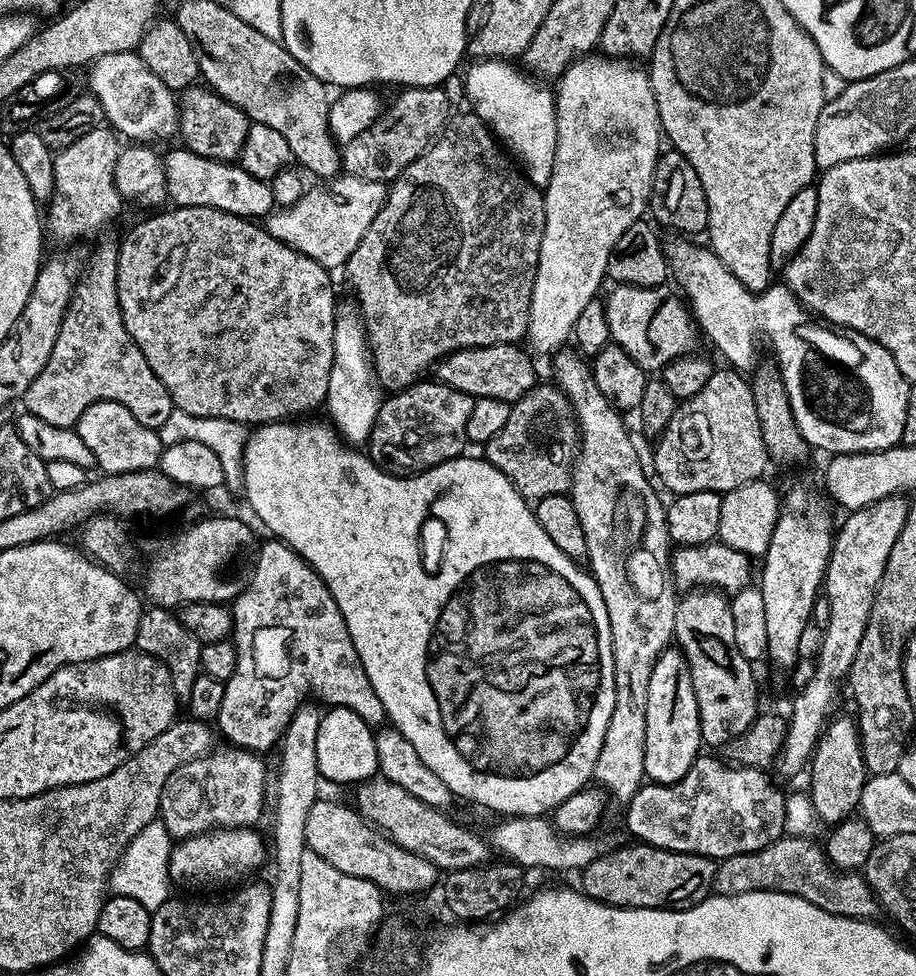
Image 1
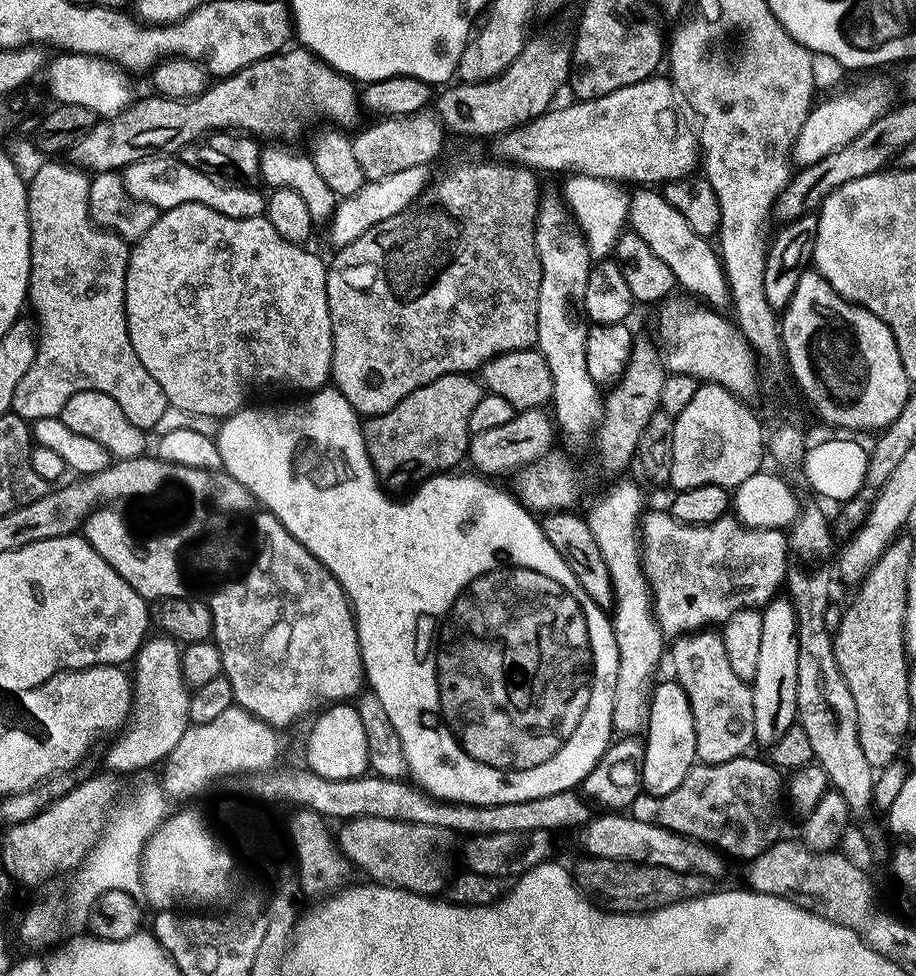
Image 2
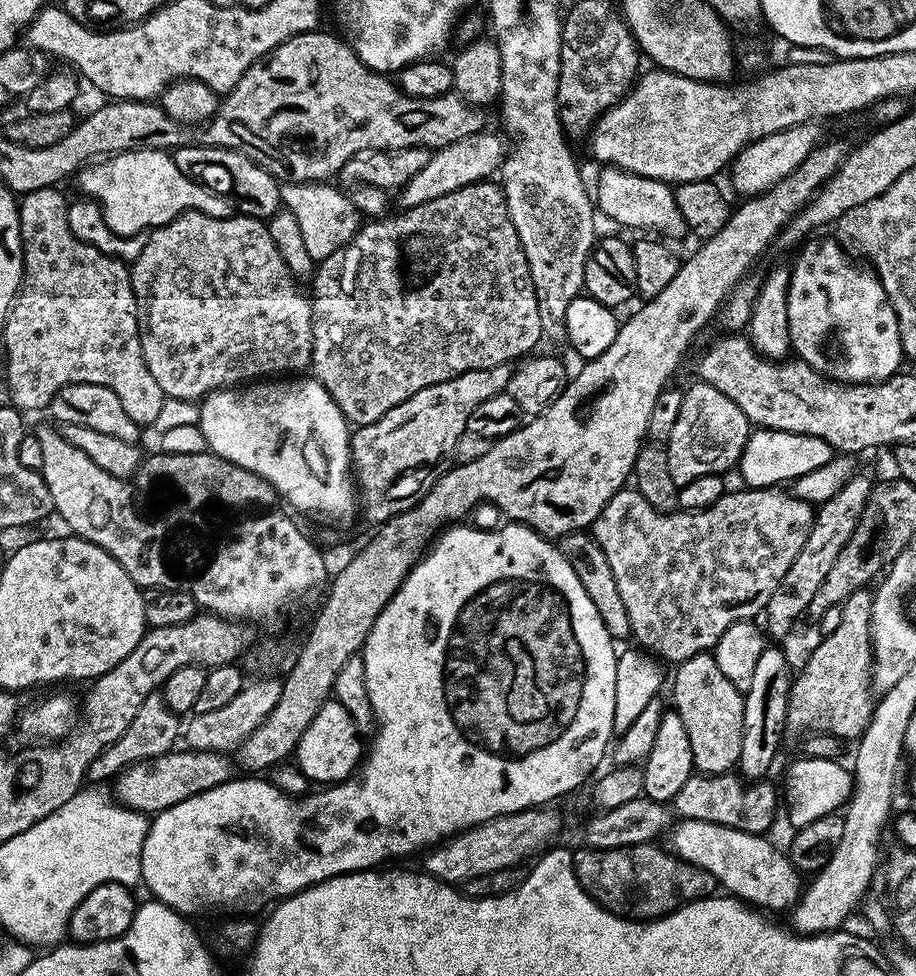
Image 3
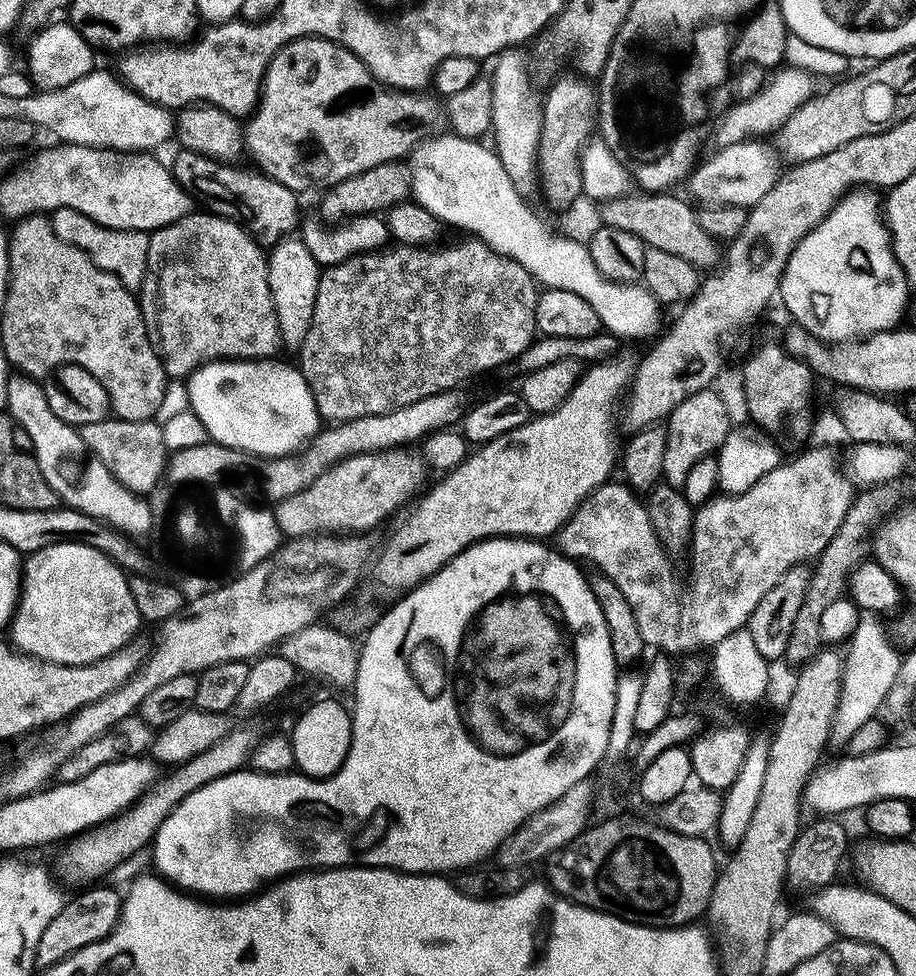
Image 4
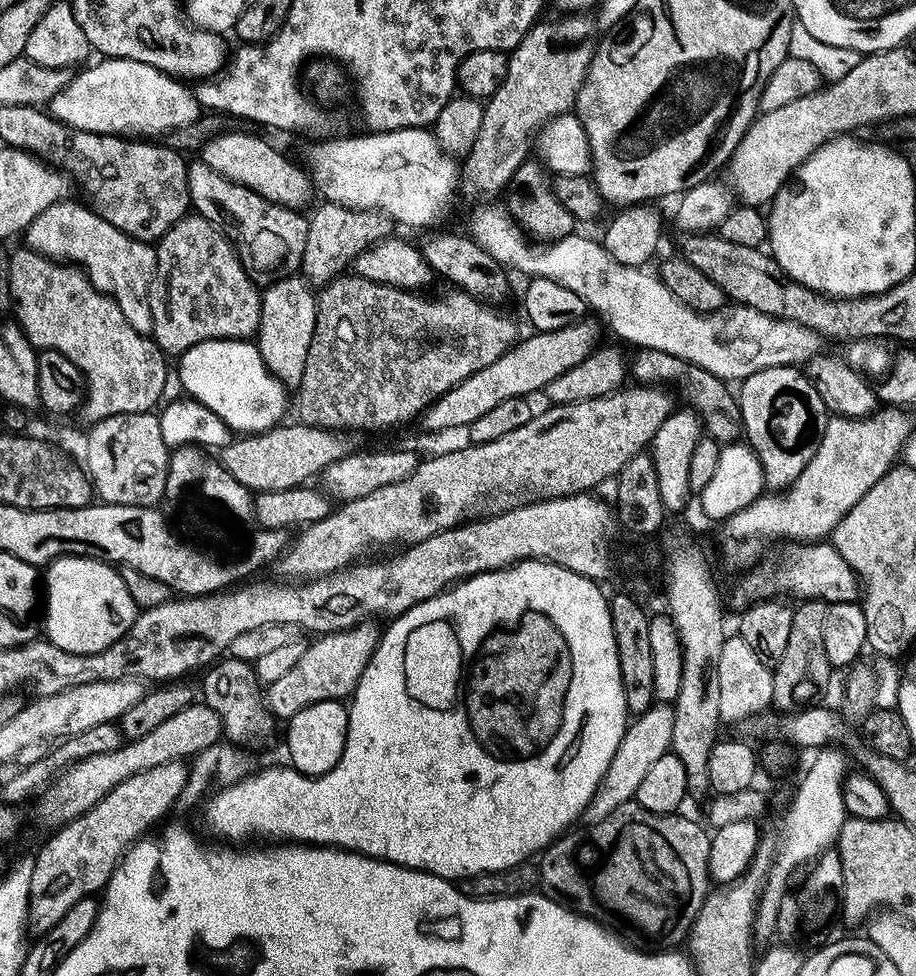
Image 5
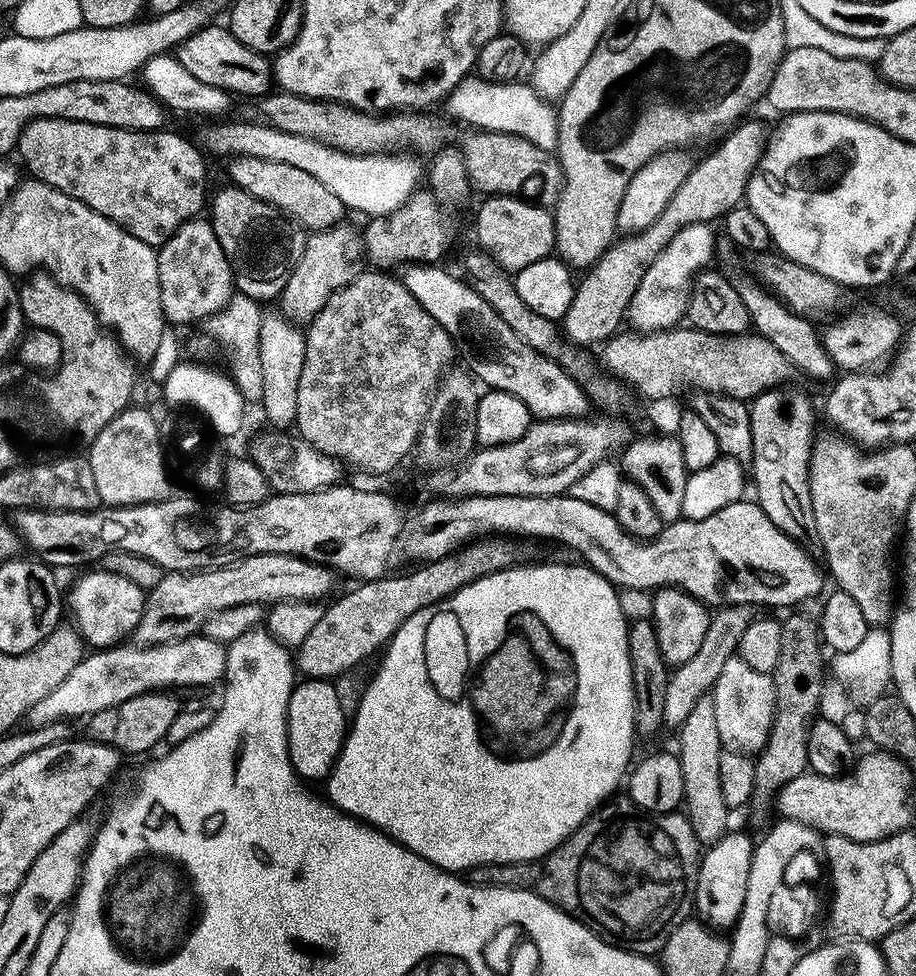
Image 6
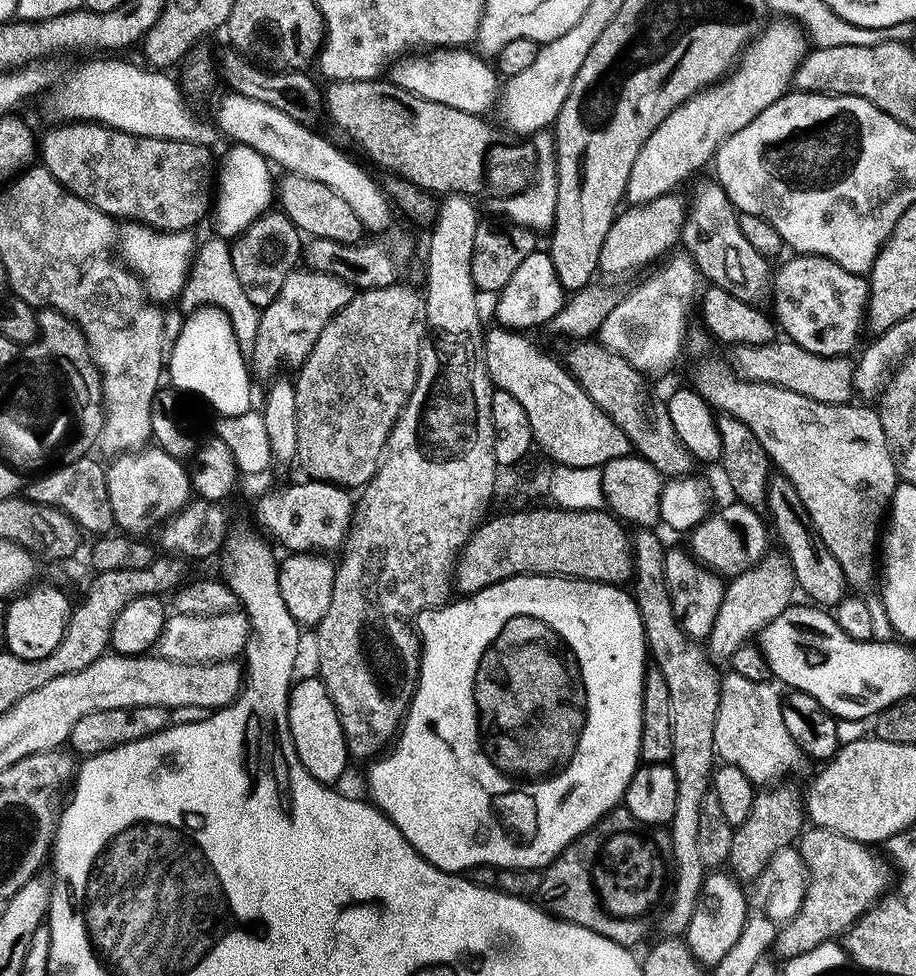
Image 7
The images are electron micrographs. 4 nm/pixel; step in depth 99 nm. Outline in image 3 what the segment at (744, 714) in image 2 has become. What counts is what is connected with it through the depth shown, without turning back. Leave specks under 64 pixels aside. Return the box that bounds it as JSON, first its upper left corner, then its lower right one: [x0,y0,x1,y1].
[672,651,744,776]

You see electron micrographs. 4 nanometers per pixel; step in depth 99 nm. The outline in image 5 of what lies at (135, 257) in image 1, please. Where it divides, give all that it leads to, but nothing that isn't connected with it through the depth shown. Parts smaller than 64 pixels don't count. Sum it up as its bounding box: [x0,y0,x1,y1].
[150,214,261,357]

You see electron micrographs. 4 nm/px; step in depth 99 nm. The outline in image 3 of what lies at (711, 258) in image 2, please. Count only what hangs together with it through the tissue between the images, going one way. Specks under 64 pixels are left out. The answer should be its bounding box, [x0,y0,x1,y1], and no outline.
[594,166,685,237]

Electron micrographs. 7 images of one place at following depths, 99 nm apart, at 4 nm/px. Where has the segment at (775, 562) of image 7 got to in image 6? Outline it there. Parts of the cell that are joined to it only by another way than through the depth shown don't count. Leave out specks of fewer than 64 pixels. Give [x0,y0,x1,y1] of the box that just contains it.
[663,605,754,730]

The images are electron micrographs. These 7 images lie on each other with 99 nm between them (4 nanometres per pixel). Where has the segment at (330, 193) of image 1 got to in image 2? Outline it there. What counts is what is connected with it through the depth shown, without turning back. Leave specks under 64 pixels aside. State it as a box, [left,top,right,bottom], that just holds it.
[326,164,430,249]

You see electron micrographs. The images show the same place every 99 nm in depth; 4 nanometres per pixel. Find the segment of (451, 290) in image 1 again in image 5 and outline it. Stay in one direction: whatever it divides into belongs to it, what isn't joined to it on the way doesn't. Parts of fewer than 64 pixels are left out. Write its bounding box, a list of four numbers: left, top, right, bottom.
[298,274,517,434]

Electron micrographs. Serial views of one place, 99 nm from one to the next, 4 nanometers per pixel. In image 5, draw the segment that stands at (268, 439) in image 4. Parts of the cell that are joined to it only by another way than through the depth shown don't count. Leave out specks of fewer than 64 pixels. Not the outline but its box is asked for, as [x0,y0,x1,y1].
[178,340,286,434]

